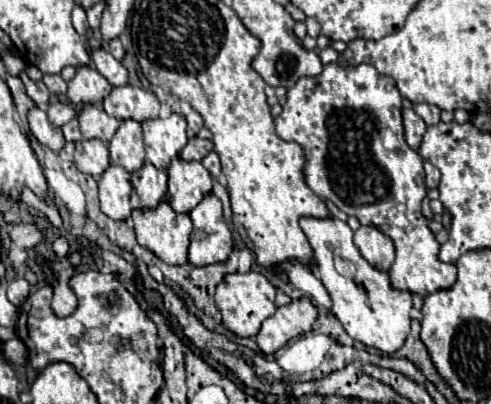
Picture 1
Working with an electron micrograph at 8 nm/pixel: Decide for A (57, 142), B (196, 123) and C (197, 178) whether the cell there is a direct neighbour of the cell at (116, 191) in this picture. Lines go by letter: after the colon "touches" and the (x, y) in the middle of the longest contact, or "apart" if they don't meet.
A: apart
B: apart
C: apart

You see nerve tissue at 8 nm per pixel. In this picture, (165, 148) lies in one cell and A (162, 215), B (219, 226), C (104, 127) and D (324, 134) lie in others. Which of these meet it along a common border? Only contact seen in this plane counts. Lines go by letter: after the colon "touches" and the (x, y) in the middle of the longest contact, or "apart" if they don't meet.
A: apart
B: apart
C: apart
D: apart

